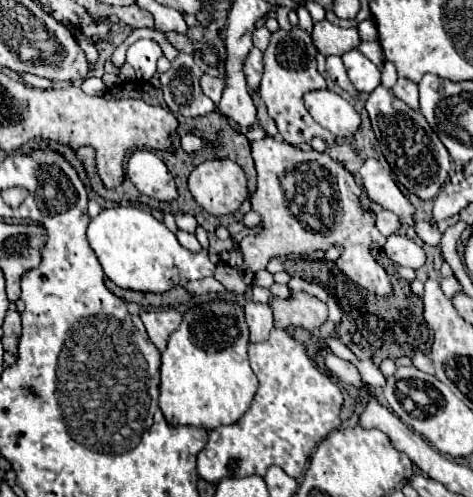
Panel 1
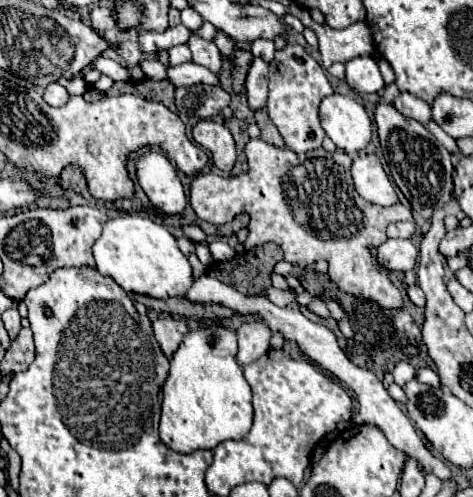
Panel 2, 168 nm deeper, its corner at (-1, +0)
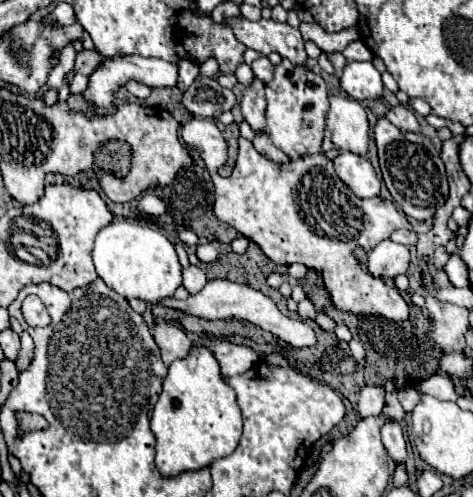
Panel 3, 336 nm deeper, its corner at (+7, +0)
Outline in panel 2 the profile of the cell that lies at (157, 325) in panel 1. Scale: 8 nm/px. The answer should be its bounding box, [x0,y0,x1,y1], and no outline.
[152,315,188,359]

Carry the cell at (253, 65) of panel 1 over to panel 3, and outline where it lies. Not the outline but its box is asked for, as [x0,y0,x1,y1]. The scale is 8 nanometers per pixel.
[242,79,266,131]

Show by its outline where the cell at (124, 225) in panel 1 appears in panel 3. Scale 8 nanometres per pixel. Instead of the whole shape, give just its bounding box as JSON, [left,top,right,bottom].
[92,218,182,303]

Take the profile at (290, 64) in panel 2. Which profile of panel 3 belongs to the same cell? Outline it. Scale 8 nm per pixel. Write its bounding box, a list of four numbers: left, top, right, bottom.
[266,59,328,159]

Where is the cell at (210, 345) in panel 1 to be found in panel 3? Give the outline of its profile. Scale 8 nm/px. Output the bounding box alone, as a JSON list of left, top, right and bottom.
[150,345,242,477]

